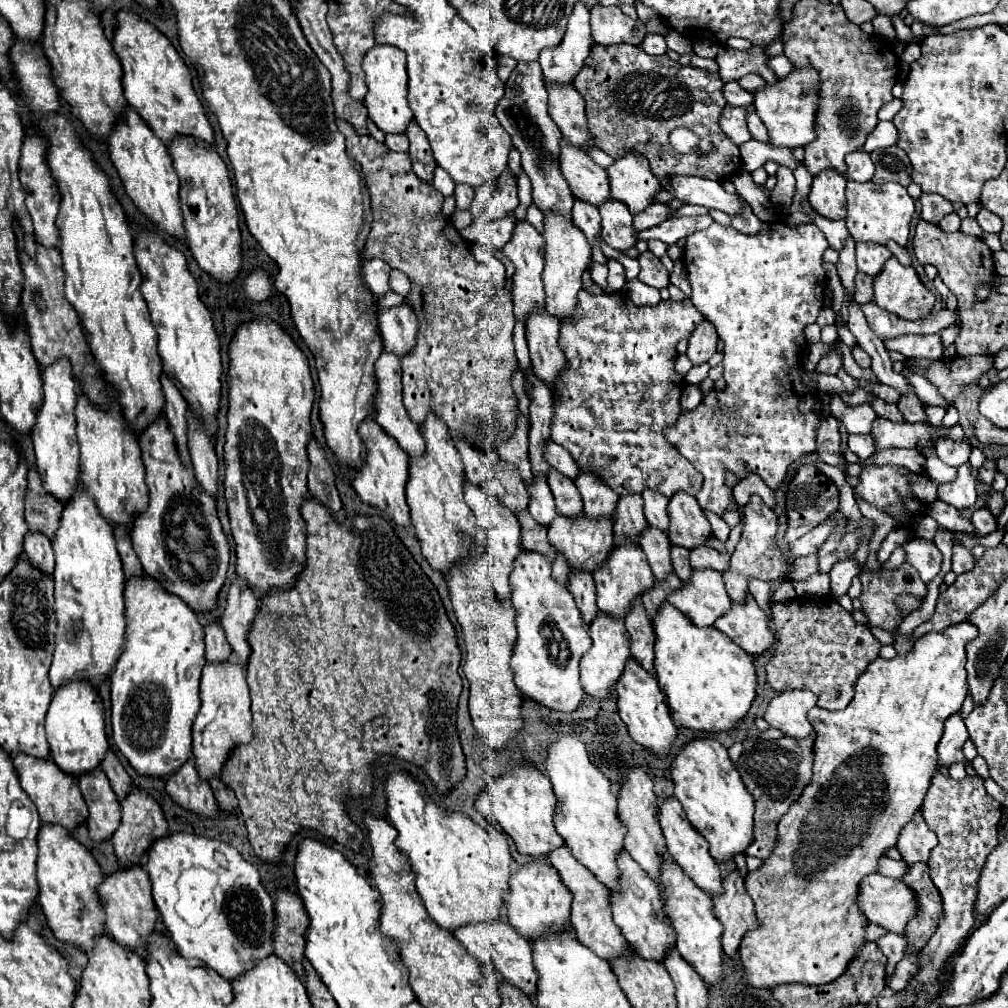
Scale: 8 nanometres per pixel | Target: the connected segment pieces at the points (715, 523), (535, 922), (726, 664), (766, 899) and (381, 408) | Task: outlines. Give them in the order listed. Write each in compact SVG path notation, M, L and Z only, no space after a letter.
M703 509L703 513L705 513L705 517L707 517L707 521L711 523L711 529L713 529L713 535L719 539L719 541L727 541L727 537L729 537L729 531L731 531L731 527L725 523L725 519L721 519L717 513L713 513L713 511L709 511L709 509Z
M531 859L521 865L509 877L509 891L505 893L505 907L509 923L519 929L519 933L527 939L537 939L551 929L569 927L569 909L571 909L571 891L561 883L557 869L543 859Z
M667 603L661 605L657 617L653 619L655 629L655 675L659 687L665 695L665 701L671 709L671 717L681 727L691 727L697 731L729 731L735 723L747 715L757 687L757 675L753 669L753 657L745 653L739 645L735 645L725 633L715 627L697 627L685 613L677 613L677 609Z
M969 621L951 625L949 629L941 631L941 633L927 633L923 637L919 637L913 645L913 649L907 655L901 657L893 657L893 659L883 659L877 657L867 669L865 673L861 673L855 681L855 697L851 699L851 703L841 709L841 711L825 711L819 707L813 707L809 711L809 719L815 727L817 739L815 739L815 763L813 763L813 777L811 783L803 789L801 797L789 807L789 811L781 817L779 825L777 825L777 843L775 849L771 853L769 859L765 859L765 863L755 869L749 871L745 877L745 891L753 897L755 903L755 917L757 917L757 927L745 933L745 939L739 945L739 957L743 963L743 973L745 973L745 981L757 989L771 989L783 983L803 983L803 985L827 985L833 979L837 979L839 975L843 975L843 971L847 969L847 963L853 959L855 951L865 943L863 937L863 927L867 925L865 915L861 915L855 897L859 891L859 883L865 875L875 873L877 871L877 861L879 857L885 853L885 849L893 847L897 843L899 831L903 829L905 823L911 821L913 813L919 811L923 797L931 785L931 775L937 763L937 743L943 735L943 725L945 719L951 717L953 713L957 713L965 701L967 695L967 671L965 671L965 663L967 663L967 643L971 643L977 637L977 627Z
M385 347L381 349L379 359L375 361L375 381L377 381L377 393L373 397L373 405L375 405L375 421L383 425L383 429L395 437L399 441L399 445L407 451L407 455L421 455L423 453L423 437L421 431L417 427L417 423L413 423L413 419L409 417L405 405L403 405L403 391L401 391L401 361L397 359L395 353L389 353Z

